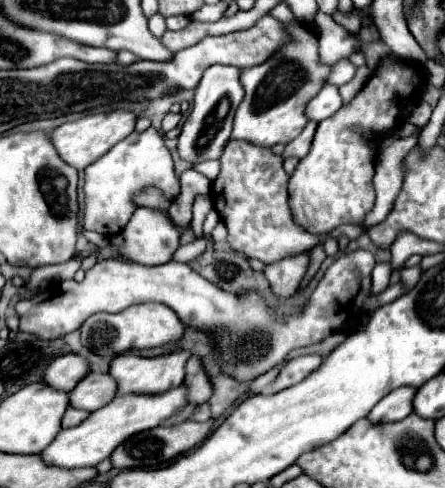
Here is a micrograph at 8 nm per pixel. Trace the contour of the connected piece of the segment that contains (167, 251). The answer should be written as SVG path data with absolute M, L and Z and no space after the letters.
M136 208L130 222L124 226L122 236L124 236L124 246L118 248L118 252L128 260L140 262L140 264L146 264L146 266L170 262L172 254L180 246L178 226L172 222L172 218L166 212L156 210L156 208Z

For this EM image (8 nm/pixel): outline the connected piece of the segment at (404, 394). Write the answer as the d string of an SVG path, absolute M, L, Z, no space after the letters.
M396 388L372 408L372 412L368 414L368 420L374 424L380 424L380 422L398 422L406 418L414 410L412 406L414 394L416 394L416 388Z

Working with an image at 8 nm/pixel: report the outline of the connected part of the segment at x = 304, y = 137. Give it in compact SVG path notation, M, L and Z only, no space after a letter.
M308 122L306 128L302 130L302 134L292 140L290 144L286 144L286 150L282 152L282 160L294 156L294 158L304 158L308 152L310 152L310 144L312 144L312 138L314 138L314 132L316 132L316 124L314 122Z

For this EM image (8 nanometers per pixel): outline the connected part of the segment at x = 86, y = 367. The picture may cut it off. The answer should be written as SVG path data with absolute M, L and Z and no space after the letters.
M64 354L48 366L44 380L56 390L70 392L74 390L74 384L78 384L78 380L82 380L82 376L86 376L88 372L90 372L90 362L86 358L78 354Z

